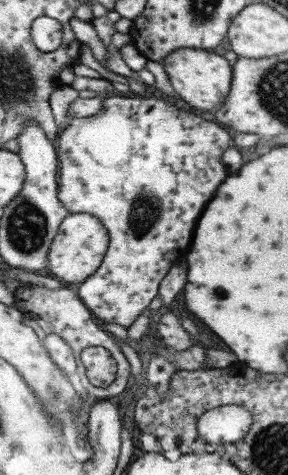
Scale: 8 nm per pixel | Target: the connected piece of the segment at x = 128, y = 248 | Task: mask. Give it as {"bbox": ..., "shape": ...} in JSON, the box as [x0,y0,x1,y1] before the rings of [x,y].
{"bbox":[56,94,233,328],"shape":[[[110,94],[103,96],[104,109],[95,116],[89,118],[77,118],[71,120],[71,126],[62,130],[60,137],[57,138],[56,150],[60,154],[60,199],[71,213],[89,213],[97,215],[101,221],[105,223],[111,235],[111,244],[109,244],[109,252],[105,255],[103,264],[95,274],[87,278],[81,283],[77,289],[79,296],[84,300],[84,303],[93,312],[95,317],[99,317],[103,323],[119,324],[123,328],[131,328],[135,324],[135,320],[144,314],[145,310],[151,306],[151,302],[159,297],[161,282],[168,276],[170,270],[178,264],[181,264],[187,258],[189,246],[193,242],[195,236],[195,228],[199,218],[203,216],[207,204],[211,202],[211,198],[217,194],[217,190],[221,188],[221,184],[225,182],[225,178],[229,176],[227,166],[221,162],[225,150],[233,145],[233,138],[227,132],[227,128],[221,127],[221,124],[199,118],[190,111],[185,111],[165,100],[159,98],[145,97],[141,94]]]}

